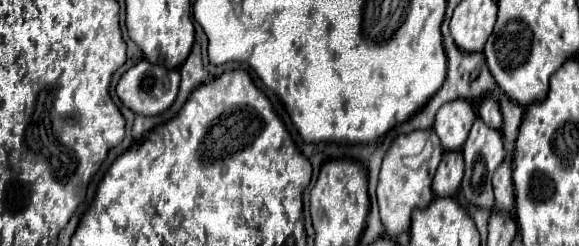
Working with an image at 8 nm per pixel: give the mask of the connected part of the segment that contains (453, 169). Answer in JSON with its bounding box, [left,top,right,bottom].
[432,151,464,197]

